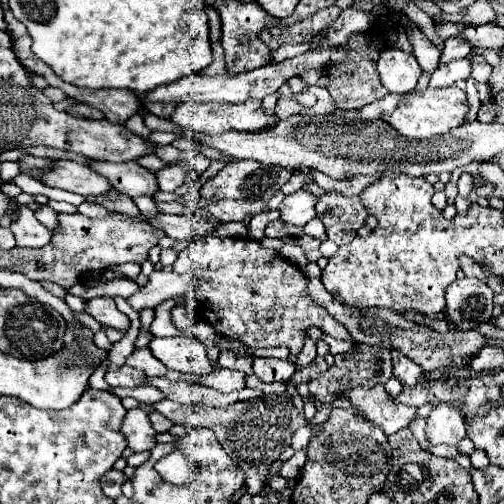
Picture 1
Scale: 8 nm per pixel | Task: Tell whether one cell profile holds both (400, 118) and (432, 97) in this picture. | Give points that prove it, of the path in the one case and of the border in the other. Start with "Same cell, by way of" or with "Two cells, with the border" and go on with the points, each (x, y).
Same cell, by way of (404, 121), (421, 110)

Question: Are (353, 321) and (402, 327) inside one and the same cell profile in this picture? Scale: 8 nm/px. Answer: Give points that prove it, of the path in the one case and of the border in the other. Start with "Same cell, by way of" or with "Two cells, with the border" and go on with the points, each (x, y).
Same cell, by way of (379, 314)

